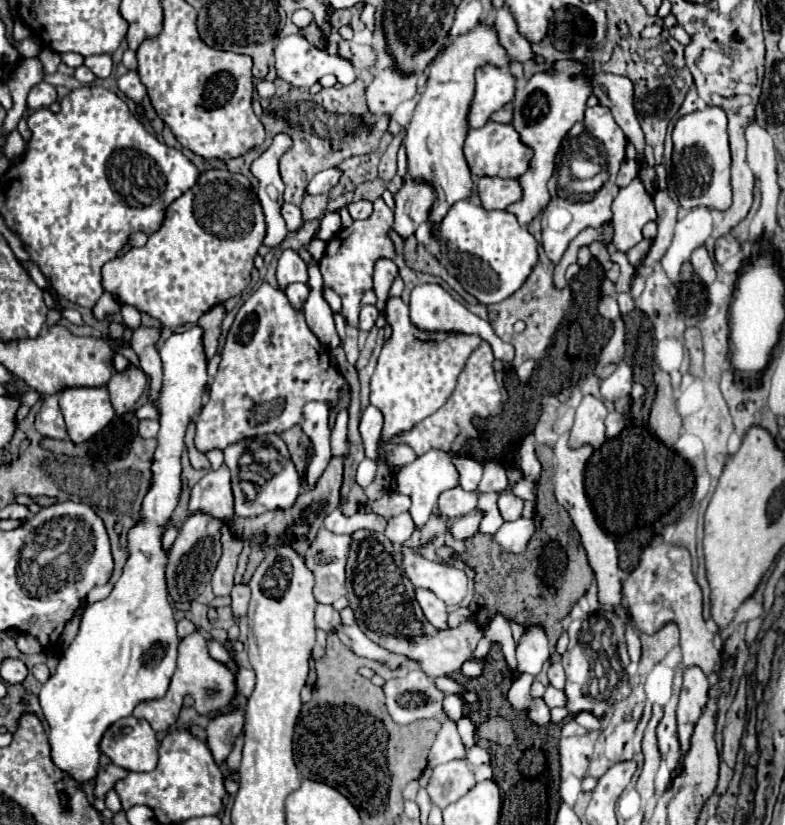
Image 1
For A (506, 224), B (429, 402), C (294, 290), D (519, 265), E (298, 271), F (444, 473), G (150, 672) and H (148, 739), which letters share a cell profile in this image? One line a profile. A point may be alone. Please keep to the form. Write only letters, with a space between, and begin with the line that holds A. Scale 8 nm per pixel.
A D
B
C
E
F
G
H

